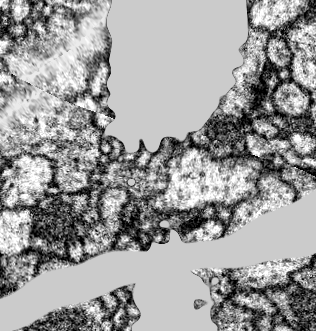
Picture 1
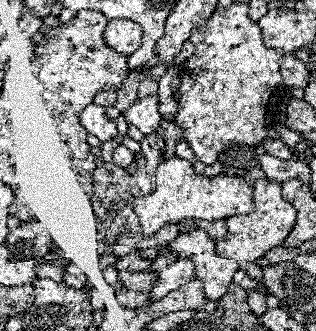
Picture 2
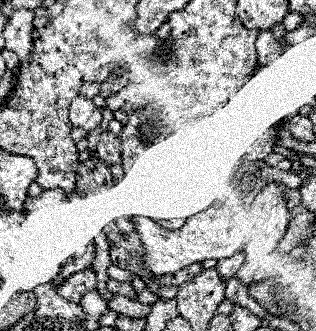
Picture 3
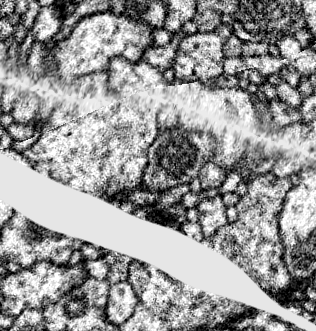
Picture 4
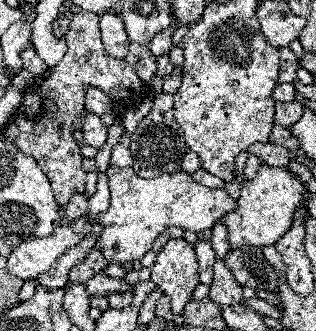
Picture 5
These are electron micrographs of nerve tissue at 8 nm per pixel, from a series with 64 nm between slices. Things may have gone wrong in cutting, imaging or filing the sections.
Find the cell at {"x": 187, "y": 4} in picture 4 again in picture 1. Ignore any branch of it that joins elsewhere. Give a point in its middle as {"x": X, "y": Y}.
{"x": 264, "y": 324}

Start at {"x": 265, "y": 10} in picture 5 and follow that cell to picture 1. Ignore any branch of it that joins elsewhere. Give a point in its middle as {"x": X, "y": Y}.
{"x": 274, "y": 11}

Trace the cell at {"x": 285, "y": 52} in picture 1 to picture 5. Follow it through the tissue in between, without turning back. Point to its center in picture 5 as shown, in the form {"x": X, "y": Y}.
{"x": 289, "y": 65}

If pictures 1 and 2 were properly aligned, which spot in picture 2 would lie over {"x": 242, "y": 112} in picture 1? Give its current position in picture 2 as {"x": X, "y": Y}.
{"x": 255, "y": 133}

